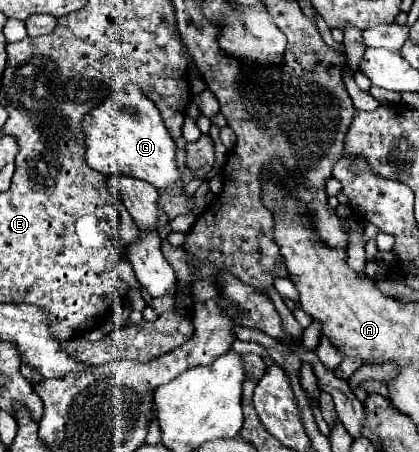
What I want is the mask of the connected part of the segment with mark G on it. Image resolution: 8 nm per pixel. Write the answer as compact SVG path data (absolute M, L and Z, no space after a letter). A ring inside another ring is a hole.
M138 85L114 91L82 121L86 135L86 163L104 175L130 175L152 183L158 191L180 187L182 175L176 163L176 145L164 127L158 107L142 95Z

